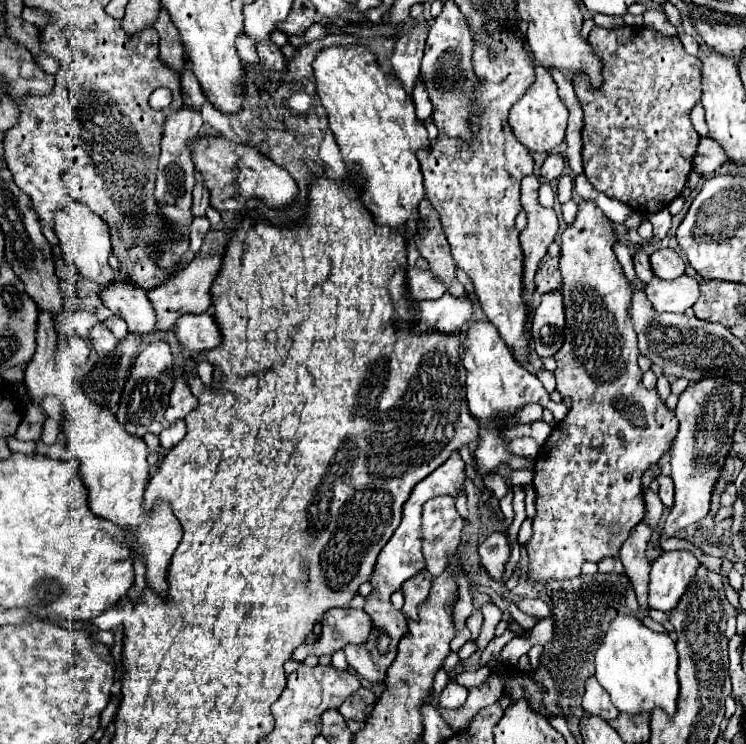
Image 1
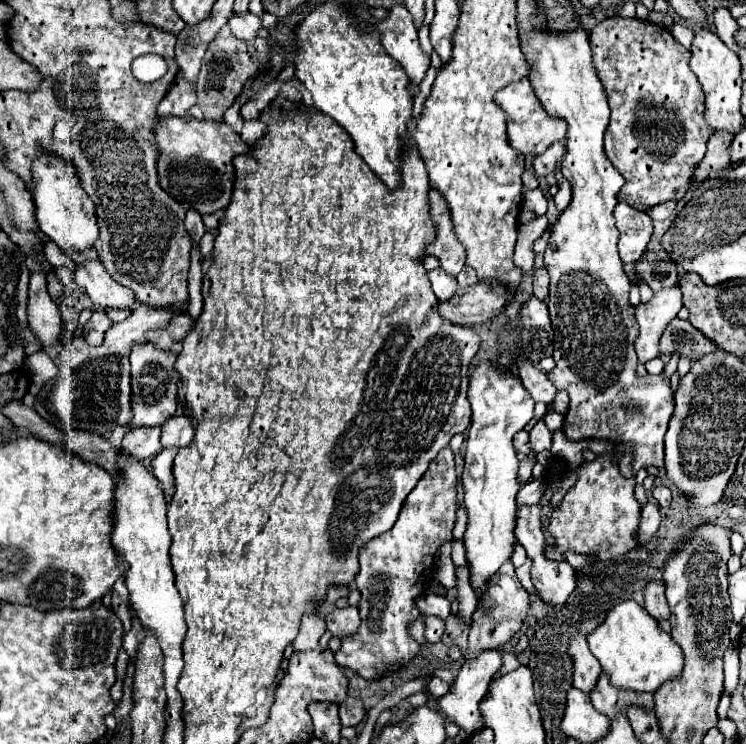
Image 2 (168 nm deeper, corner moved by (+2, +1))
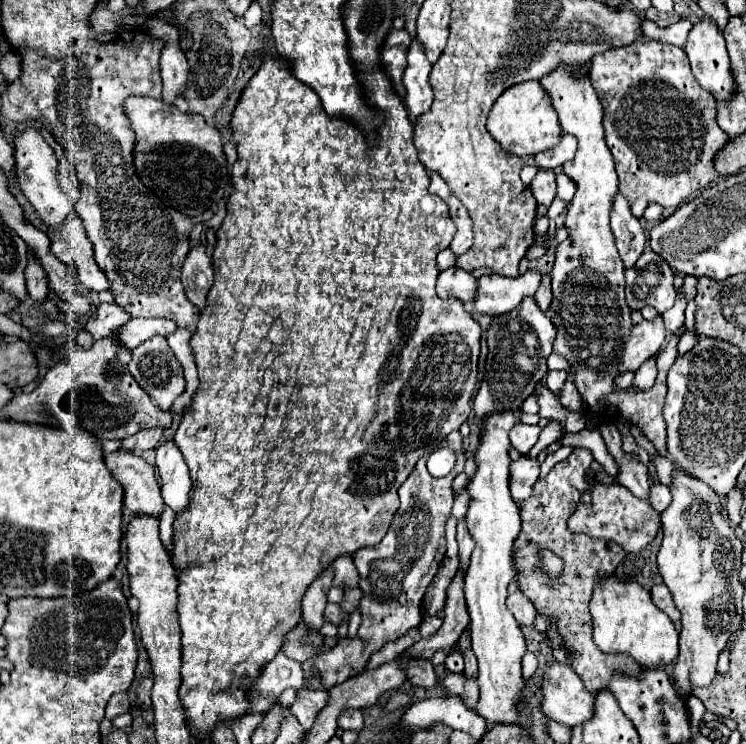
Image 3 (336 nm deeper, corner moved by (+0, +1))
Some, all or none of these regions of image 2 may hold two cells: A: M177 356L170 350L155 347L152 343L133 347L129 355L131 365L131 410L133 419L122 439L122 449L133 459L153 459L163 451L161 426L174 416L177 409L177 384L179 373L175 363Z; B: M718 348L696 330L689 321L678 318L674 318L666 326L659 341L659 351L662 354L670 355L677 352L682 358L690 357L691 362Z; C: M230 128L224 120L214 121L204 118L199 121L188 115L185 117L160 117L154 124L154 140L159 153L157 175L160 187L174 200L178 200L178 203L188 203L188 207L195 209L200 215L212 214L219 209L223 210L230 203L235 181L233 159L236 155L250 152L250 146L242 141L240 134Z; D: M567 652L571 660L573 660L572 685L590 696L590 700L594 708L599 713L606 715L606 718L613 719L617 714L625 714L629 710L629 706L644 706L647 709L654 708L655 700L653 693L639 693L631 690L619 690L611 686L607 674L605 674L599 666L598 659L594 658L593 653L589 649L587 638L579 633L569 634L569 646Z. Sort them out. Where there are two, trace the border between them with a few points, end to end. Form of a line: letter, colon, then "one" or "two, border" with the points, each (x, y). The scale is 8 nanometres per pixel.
A: two, border (160, 426), (136, 426), (129, 428)
B: one
C: one
D: two, border (602, 672), (599, 674), (595, 686), (589, 695)

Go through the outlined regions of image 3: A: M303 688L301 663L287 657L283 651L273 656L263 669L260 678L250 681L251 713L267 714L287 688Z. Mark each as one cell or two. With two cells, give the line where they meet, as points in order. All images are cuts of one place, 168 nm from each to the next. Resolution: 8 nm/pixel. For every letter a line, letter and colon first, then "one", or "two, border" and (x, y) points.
A: one

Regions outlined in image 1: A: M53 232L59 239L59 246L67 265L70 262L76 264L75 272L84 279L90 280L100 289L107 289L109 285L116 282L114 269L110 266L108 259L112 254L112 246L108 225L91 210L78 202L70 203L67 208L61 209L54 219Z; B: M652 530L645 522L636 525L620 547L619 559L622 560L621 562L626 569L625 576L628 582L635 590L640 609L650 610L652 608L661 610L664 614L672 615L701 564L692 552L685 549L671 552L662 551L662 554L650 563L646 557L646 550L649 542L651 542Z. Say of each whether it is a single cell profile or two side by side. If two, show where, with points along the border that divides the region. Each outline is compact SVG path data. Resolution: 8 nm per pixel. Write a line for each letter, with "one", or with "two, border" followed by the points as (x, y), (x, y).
A: one
B: two, border (651, 563), (646, 593), (646, 602), (651, 607)

